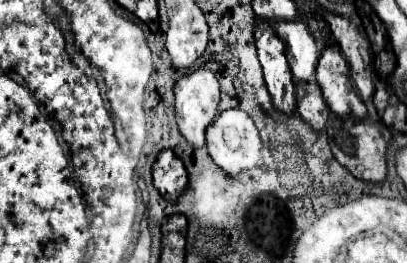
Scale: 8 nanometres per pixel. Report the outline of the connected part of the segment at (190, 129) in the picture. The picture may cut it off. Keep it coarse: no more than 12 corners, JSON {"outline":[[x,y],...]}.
{"outline":[[209,69],[185,73],[173,87],[179,131],[205,147],[219,115],[219,81]]}

